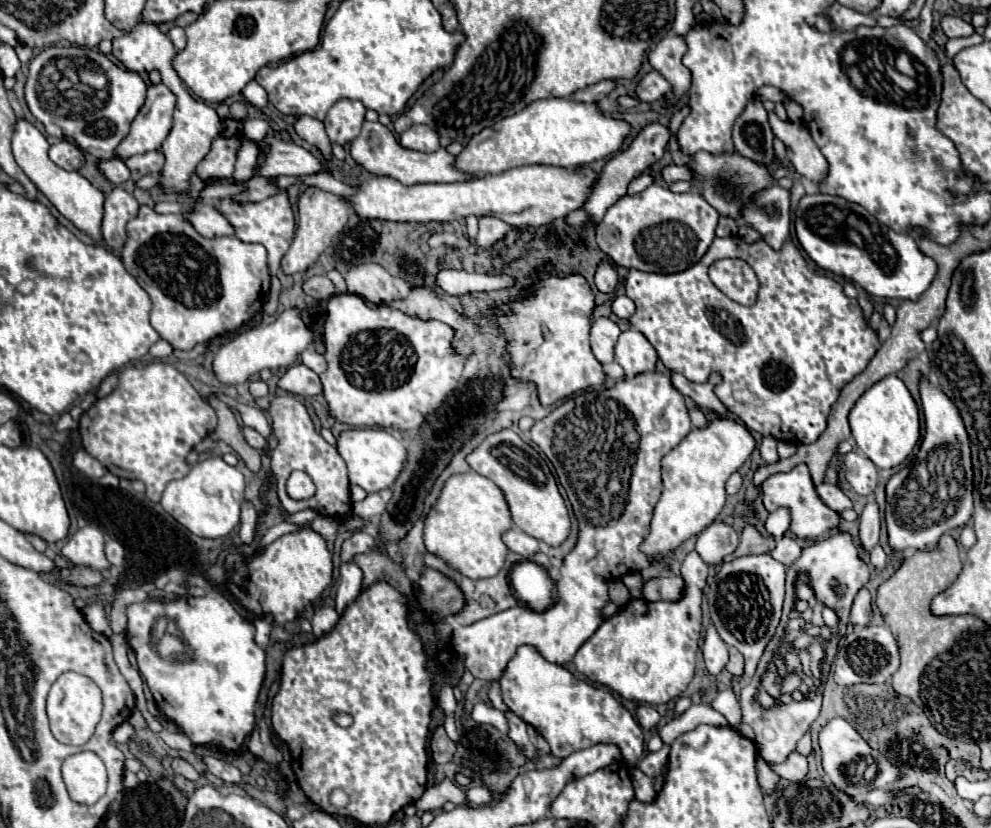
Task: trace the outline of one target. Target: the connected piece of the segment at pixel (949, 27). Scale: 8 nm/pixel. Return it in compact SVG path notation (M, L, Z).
M956 16L942 18L942 30L948 38L962 38L962 36L972 36L974 34L972 24L968 24L968 22L964 22L962 18L956 18Z

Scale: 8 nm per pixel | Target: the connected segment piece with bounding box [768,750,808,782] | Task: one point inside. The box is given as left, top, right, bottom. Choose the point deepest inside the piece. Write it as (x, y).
(794, 768)

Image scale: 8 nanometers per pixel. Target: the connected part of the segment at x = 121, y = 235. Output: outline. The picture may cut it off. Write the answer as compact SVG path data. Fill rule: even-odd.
M114 188L104 200L102 236L108 248L120 250L126 240L126 224L138 214L138 202L124 188Z

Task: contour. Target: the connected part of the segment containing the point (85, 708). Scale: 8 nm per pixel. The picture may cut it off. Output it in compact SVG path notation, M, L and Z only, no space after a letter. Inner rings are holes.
M64 672L48 694L50 722L98 722L102 712L100 688L86 676Z

